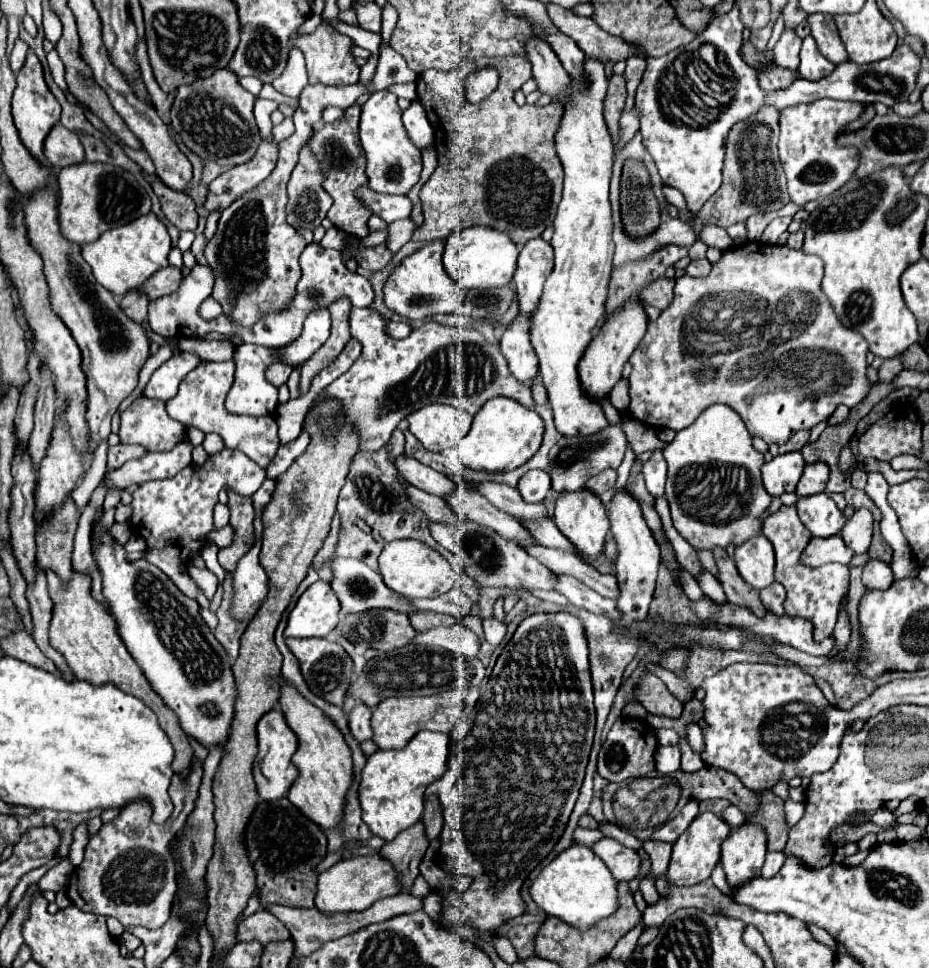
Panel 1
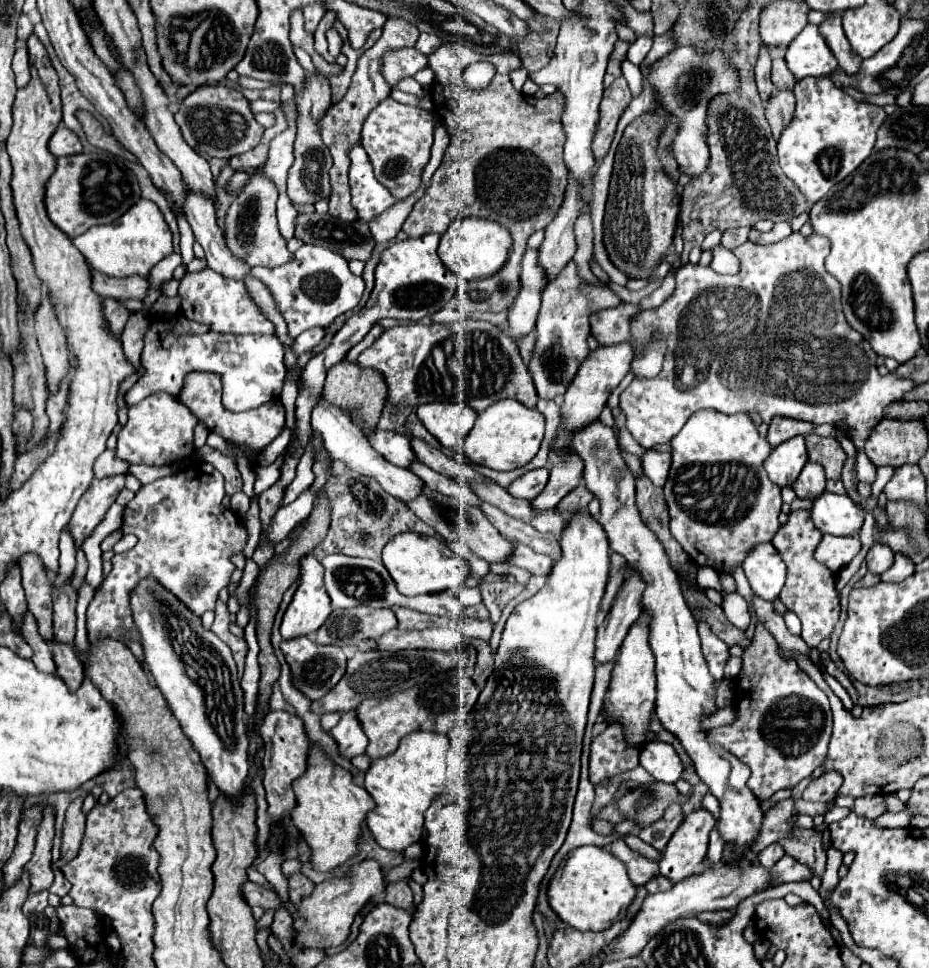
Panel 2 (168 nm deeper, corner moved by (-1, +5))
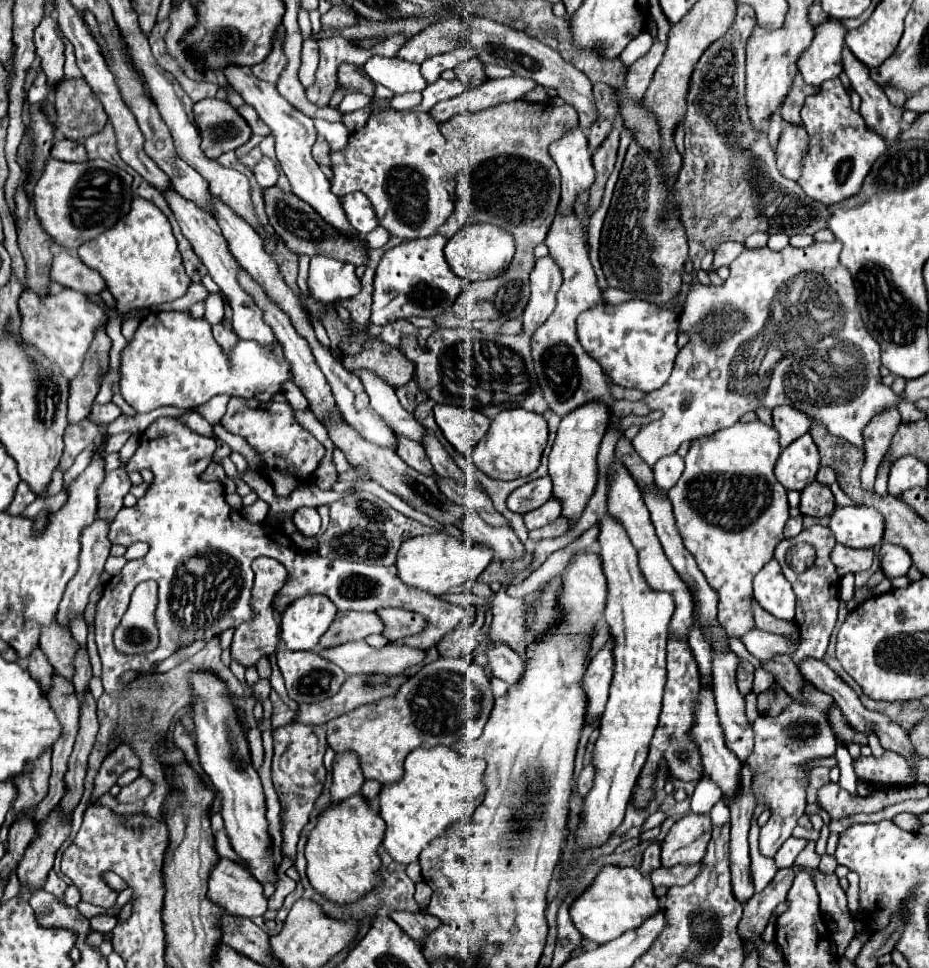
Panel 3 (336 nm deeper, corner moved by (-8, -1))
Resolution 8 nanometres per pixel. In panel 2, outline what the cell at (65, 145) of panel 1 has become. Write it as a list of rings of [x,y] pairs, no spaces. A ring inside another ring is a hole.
[[[66,127],[58,129],[58,131],[52,135],[48,147],[50,147],[50,151],[52,151],[56,157],[74,155],[74,153],[80,153],[80,151],[82,151],[82,143],[80,143],[80,139],[76,137],[76,133],[72,133],[72,131],[66,129]]]

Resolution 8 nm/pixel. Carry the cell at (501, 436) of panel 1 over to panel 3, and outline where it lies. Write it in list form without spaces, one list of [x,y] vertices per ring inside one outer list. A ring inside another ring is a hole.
[[[509,409],[499,413],[493,421],[485,437],[473,449],[473,463],[491,479],[517,479],[531,475],[541,461],[541,453],[547,445],[547,421],[543,415],[525,411],[525,409]]]

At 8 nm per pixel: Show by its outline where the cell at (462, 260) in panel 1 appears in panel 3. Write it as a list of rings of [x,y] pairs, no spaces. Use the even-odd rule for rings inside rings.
[[[489,223],[465,225],[445,245],[445,257],[451,271],[465,281],[481,281],[481,279],[497,277],[509,265],[509,261],[513,259],[513,253],[515,253],[513,237],[501,227],[489,225]]]

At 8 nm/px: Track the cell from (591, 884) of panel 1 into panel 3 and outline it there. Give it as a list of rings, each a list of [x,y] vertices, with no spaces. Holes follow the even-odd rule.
[[[605,865],[593,883],[581,893],[569,909],[569,915],[585,939],[595,943],[607,943],[617,939],[629,929],[639,927],[647,917],[659,911],[659,901],[653,893],[653,885],[637,867],[617,867]]]

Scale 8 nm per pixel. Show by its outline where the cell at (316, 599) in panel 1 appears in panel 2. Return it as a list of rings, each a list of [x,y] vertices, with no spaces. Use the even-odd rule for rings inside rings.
[[[312,553],[300,559],[300,585],[284,613],[280,625],[282,639],[294,639],[316,633],[332,613],[330,597],[324,589],[322,577],[324,567],[316,561]]]

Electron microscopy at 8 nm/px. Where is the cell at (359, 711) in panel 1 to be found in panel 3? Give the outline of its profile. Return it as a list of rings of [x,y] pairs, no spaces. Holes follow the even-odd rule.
[[[355,751],[337,753],[333,759],[333,785],[331,785],[331,803],[343,801],[361,791],[365,777]]]

